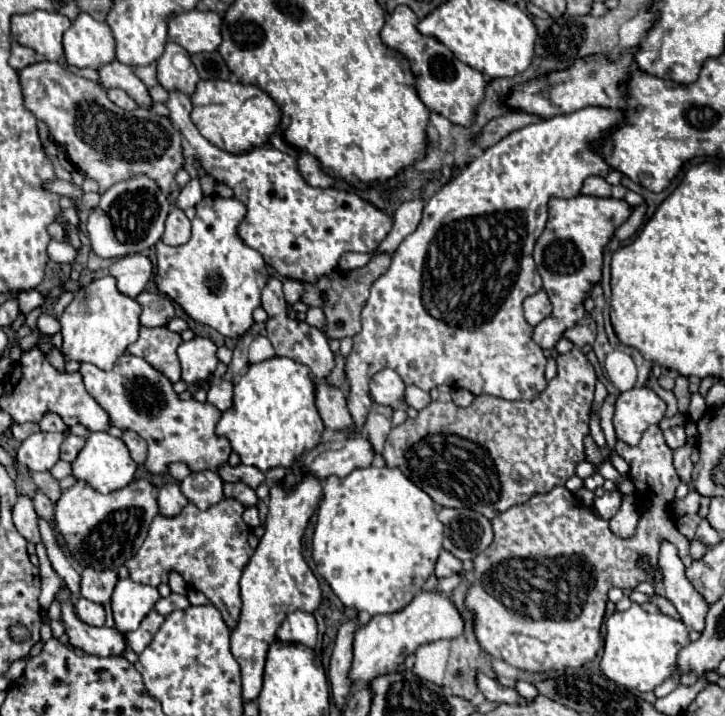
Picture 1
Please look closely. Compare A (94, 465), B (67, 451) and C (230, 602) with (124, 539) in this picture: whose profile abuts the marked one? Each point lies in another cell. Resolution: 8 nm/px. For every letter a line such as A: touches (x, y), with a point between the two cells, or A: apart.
A: touches (104, 492)
B: apart
C: touches (143, 541)

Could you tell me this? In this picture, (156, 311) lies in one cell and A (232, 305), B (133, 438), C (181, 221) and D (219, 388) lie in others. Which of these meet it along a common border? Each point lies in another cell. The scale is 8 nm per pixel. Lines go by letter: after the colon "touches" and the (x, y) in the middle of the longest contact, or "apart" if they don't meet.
A: touches (165, 294)
B: apart
C: apart
D: apart

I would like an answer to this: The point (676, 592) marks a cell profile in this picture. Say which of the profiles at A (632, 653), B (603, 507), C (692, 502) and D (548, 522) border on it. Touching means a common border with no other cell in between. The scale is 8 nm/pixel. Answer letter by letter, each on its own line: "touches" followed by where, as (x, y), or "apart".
A: touches (685, 624)
B: apart
C: apart
D: touches (659, 551)

